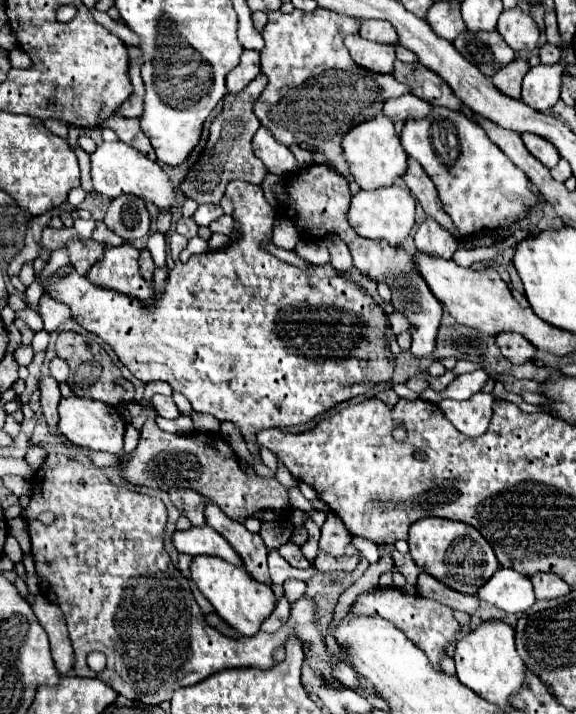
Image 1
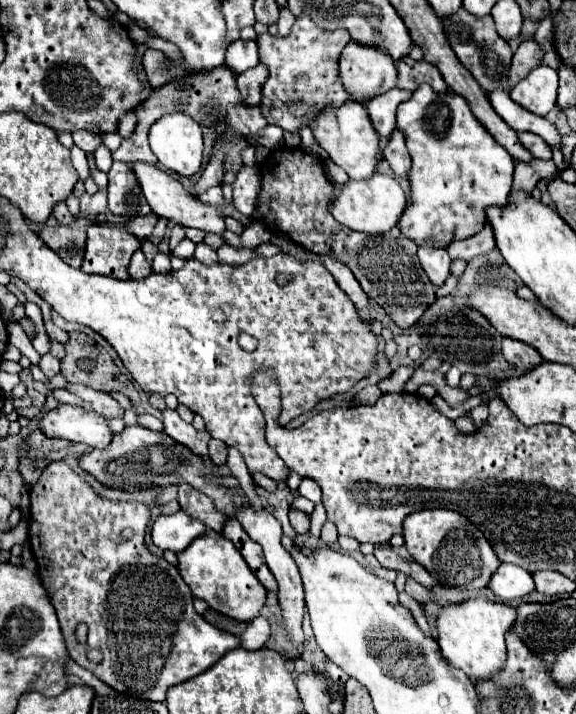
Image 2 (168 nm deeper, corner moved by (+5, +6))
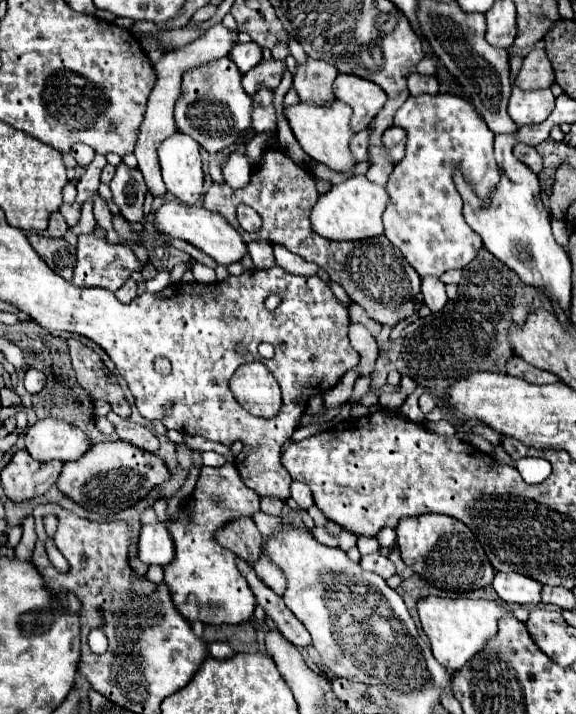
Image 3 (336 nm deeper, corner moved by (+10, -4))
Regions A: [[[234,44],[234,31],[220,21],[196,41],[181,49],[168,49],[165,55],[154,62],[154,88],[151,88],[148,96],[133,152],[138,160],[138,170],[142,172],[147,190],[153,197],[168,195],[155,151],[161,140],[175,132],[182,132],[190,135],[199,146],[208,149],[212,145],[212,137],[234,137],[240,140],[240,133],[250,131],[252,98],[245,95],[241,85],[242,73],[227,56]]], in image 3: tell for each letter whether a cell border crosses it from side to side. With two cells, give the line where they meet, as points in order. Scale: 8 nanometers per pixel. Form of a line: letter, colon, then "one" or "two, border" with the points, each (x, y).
A: two, border (226, 56), (188, 69), (181, 76), (180, 92), (173, 106), (173, 120), (177, 131)

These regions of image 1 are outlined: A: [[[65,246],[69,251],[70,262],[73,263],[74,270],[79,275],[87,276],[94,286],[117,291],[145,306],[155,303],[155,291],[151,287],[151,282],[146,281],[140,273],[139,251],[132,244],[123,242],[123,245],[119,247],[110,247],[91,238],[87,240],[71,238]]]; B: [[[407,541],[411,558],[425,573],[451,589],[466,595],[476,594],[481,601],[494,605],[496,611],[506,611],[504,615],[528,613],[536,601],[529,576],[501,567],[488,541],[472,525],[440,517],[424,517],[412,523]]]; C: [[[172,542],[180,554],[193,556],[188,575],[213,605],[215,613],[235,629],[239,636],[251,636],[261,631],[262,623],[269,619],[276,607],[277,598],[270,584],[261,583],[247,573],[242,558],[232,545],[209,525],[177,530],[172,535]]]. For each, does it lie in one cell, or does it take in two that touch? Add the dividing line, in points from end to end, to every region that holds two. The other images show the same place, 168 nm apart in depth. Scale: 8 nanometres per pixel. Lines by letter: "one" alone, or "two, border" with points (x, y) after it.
A: two, border (105, 246), (103, 256), (87, 271), (87, 275)
B: two, border (501, 567), (487, 580), (476, 593)
C: two, border (193, 557), (200, 554), (217, 556), (239, 566), (246, 573)

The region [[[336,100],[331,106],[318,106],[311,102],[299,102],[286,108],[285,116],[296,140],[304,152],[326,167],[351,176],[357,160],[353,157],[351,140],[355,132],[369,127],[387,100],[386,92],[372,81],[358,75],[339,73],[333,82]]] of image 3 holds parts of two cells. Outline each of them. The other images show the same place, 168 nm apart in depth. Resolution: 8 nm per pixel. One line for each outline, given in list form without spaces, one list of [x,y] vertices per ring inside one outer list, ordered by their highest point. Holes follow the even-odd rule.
[[[339,73],[333,82],[336,100],[353,110],[352,130],[358,132],[372,124],[387,100],[386,92],[372,81],[358,75]]]
[[[335,100],[331,106],[299,102],[287,107],[285,116],[296,140],[304,152],[313,159],[313,162],[323,163],[336,173],[351,176],[352,170],[357,164],[357,160],[353,157],[353,150],[351,150],[351,140],[355,135],[350,124],[353,117],[351,107],[339,100]]]

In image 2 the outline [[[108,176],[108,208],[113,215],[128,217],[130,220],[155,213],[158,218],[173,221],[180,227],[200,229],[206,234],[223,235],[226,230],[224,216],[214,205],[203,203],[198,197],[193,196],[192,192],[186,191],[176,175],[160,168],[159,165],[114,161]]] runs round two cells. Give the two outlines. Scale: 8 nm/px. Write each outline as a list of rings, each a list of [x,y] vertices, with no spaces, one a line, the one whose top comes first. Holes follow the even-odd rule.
[[[114,161],[108,176],[108,208],[113,215],[128,217],[130,220],[152,213],[128,162]]]
[[[130,162],[129,164],[132,167],[132,172],[135,173],[136,180],[140,183],[147,204],[151,206],[152,213],[155,213],[158,218],[163,217],[173,221],[175,225],[180,225],[180,227],[200,229],[206,234],[223,235],[226,226],[221,212],[216,210],[214,205],[203,203],[198,197],[193,196],[192,192],[186,191],[176,175],[160,168],[159,165],[155,166],[143,162]]]

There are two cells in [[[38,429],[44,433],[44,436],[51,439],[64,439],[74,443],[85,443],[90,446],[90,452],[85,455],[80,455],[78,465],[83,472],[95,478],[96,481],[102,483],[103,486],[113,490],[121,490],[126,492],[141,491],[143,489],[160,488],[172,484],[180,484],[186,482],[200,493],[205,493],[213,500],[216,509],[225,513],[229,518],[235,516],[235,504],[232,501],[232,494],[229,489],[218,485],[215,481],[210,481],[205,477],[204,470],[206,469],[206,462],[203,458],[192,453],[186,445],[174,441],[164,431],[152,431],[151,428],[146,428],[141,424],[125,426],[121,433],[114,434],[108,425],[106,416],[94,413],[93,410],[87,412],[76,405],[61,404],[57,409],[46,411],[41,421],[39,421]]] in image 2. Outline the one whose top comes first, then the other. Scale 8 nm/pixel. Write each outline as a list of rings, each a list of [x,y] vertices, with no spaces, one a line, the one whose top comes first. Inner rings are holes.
[[[61,404],[57,409],[52,411],[46,411],[41,421],[39,421],[38,429],[44,433],[44,436],[51,439],[64,439],[74,443],[85,443],[94,449],[105,449],[107,445],[111,444],[111,438],[113,438],[112,430],[108,425],[108,419],[106,416],[94,413],[93,410],[87,412],[76,405]]]
[[[141,424],[125,426],[121,433],[113,434],[107,448],[92,448],[85,455],[80,455],[78,465],[83,472],[113,490],[132,492],[186,482],[211,497],[218,511],[229,518],[235,516],[231,491],[208,480],[204,474],[206,462],[203,458],[192,453],[186,445],[171,439],[164,431],[152,431]]]

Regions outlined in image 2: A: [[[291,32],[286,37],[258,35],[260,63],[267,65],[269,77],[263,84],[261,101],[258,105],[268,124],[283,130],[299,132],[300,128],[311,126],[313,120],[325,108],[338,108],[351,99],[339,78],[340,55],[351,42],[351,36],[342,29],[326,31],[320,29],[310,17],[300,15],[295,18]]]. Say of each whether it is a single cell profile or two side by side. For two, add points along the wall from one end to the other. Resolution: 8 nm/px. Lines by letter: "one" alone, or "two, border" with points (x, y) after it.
A: one

